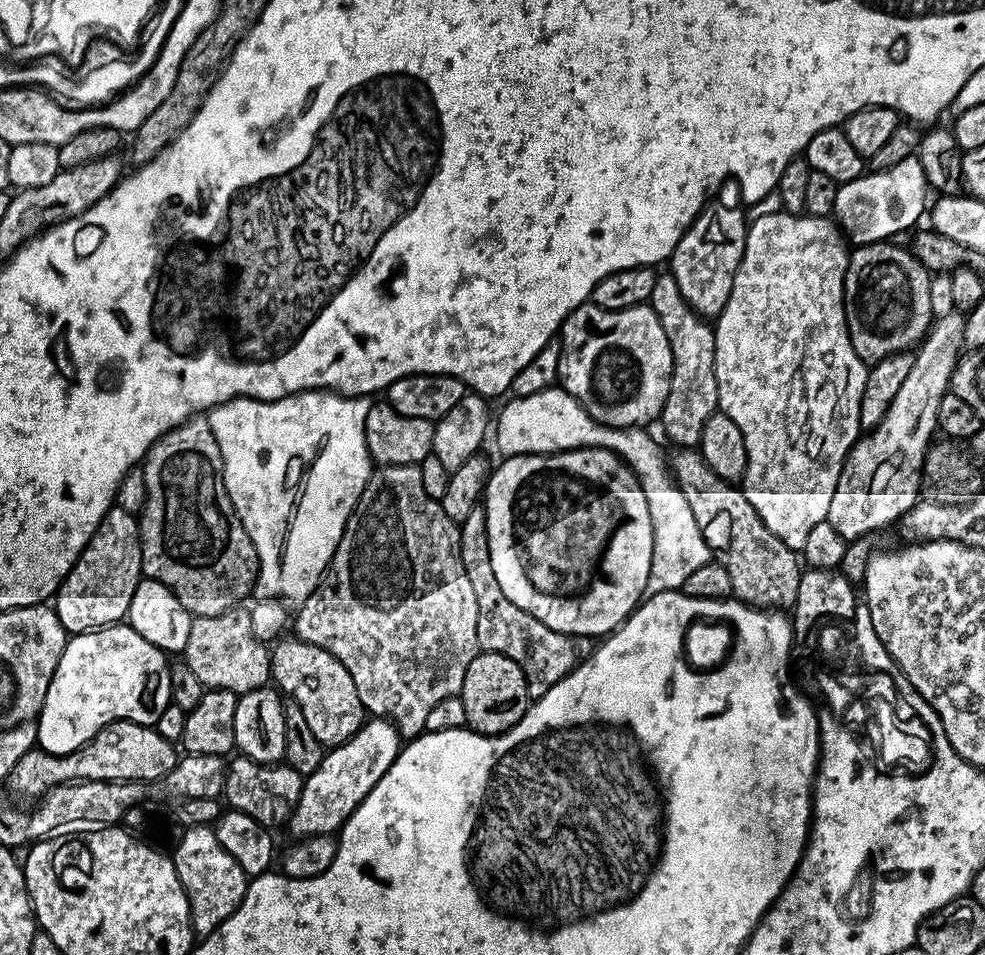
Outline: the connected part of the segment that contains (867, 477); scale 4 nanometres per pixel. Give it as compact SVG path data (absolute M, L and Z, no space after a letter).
M954 310L950 314L939 317L931 325L930 331L915 349L914 366L910 366L910 375L902 382L897 397L890 404L890 410L886 410L880 425L867 434L861 435L856 445L848 452L846 462L842 466L842 474L838 478L834 499L830 502L827 518L834 526L834 530L842 534L844 540L849 542L858 540L872 534L868 532L876 532L887 524L895 525L918 501L920 471L924 465L924 455L928 453L928 446L933 443L938 432L936 426L938 402L942 402L942 398L949 392L952 372L962 354L965 321L965 317Z

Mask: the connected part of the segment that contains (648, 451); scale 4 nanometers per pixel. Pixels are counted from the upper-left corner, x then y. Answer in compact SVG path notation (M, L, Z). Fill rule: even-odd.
M559 386L542 390L538 394L509 399L509 404L494 420L494 436L496 432L496 448L501 457L510 456L549 456L552 452L573 452L575 448L605 448L615 452L625 464L631 468L638 478L642 490L646 494L646 502L650 506L650 518L654 526L654 558L650 578L646 582L646 593L653 596L659 592L675 592L683 589L686 578L690 578L693 570L698 570L710 559L706 542L702 538L702 530L698 530L698 522L694 522L694 514L682 494L682 490L673 481L666 467L666 456L660 453L654 437L644 428L611 428L599 424L584 407Z

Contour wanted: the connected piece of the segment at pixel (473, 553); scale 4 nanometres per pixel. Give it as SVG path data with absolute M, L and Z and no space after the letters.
M483 507L470 510L466 522L460 525L460 557L462 566L474 584L474 599L478 601L478 646L482 652L506 654L510 662L518 662L528 683L528 695L539 698L562 678L566 678L594 651L590 636L575 636L558 630L550 630L546 622L538 622L534 614L526 614L522 606L514 606L498 586L498 578L490 566L490 542L486 530L486 514Z

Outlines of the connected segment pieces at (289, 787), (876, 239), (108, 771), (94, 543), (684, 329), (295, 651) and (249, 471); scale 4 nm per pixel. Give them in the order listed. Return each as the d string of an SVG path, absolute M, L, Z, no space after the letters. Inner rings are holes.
M239 754L233 755L227 765L228 773L222 793L226 804L228 799L227 807L242 814L250 814L254 822L269 830L275 829L275 824L287 825L292 812L298 806L298 798L304 785L304 777L298 774L298 770L291 768L287 762L259 764L249 756Z
M916 155L906 158L899 168L891 168L879 173L880 188L864 188L860 192L860 204L848 204L844 208L844 217L839 217L838 224L845 237L853 245L879 244L891 241L892 236L904 232L907 228L915 229L920 215L925 215L929 203L930 185L922 170L922 162Z
M115 720L107 724L87 744L65 756L55 756L43 752L36 746L26 753L22 762L14 766L6 784L17 797L39 798L56 784L66 784L73 780L139 780L156 782L170 770L174 770L178 759L178 748L173 741L162 738L151 724L135 724L133 720Z
M115 506L108 509L96 532L87 546L80 551L80 557L74 562L66 578L60 583L54 597L54 607L58 614L58 622L69 634L77 632L94 632L98 628L107 628L110 624L119 624L127 617L130 598L134 598L134 590L142 579L142 550L140 549L140 526L137 517L131 512Z
M671 274L657 275L650 303L654 314L658 314L658 322L662 322L662 330L666 330L666 342L670 342L672 355L670 394L659 423L664 424L665 434L676 446L695 449L702 436L702 426L706 426L709 418L718 411L716 333L713 325L682 298L682 290L678 290L678 282L674 282Z
M292 634L287 636L271 645L271 679L287 699L302 706L302 714L314 738L318 738L325 749L336 748L348 741L366 722L364 703L362 698L358 698L354 678L350 678L350 670L346 670L346 666L342 666L342 662L322 646L314 646Z
M317 390L299 392L277 400L251 400L249 396L238 396L235 400L227 400L224 404L219 404L217 408L211 409L207 413L210 430L214 430L214 438L218 438L218 450L222 450L224 485L228 491L228 497L232 499L234 510L238 514L246 534L250 534L250 542L254 542L254 550L258 554L260 572L256 576L254 589L257 597L265 600L279 598L284 602L291 602L290 600L303 602L320 585L320 578L328 571L328 563L334 558L338 542L342 542L344 527L348 525L352 511L356 509L358 498L374 471L374 461L372 455L368 453L366 430L364 429L369 407L370 400L366 396L342 396L338 392Z

